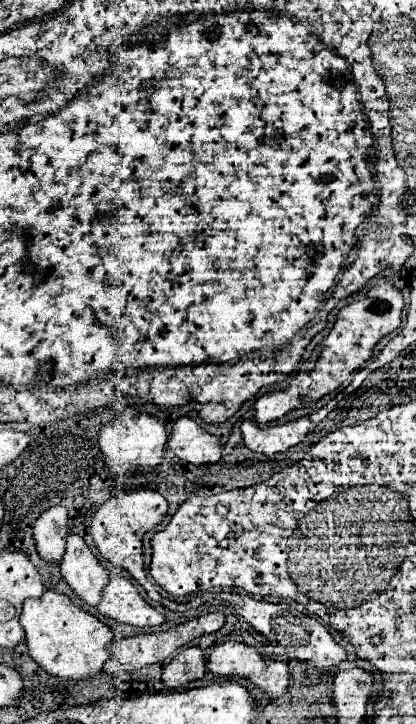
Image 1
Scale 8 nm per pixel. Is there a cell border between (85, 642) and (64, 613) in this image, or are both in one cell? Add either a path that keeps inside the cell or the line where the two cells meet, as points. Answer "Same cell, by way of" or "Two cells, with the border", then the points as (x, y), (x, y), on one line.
Same cell, by way of (76, 626)

